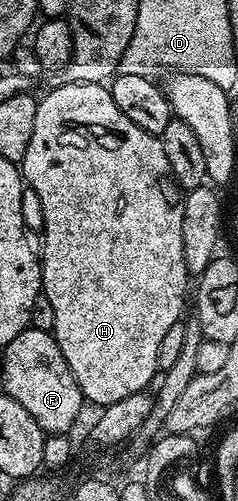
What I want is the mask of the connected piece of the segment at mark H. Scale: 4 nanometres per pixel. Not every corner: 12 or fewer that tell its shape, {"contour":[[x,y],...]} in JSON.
{"contour":[[106,84],[37,101],[42,296],[96,407],[189,301],[183,199]]}

